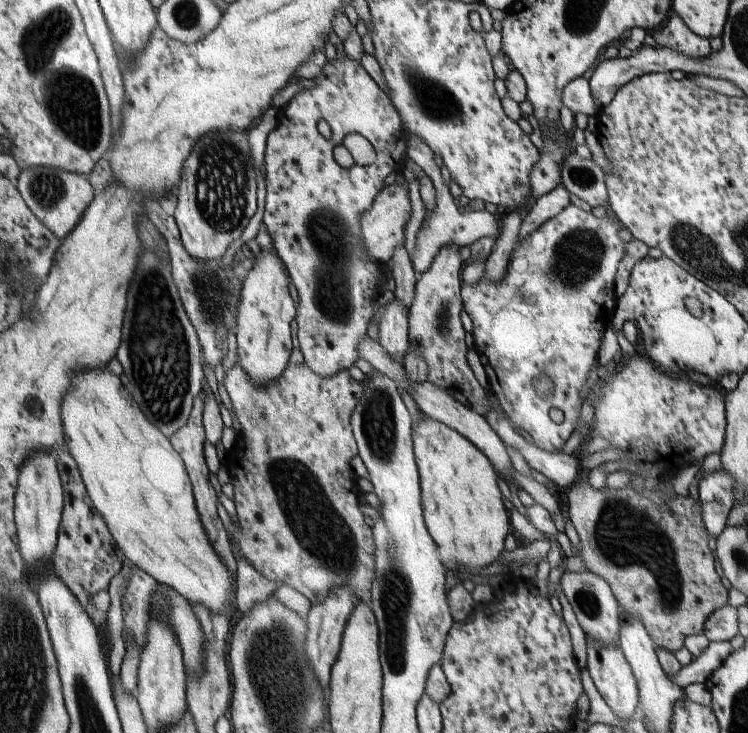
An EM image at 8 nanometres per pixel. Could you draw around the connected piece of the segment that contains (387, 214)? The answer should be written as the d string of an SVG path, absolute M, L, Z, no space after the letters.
M400 183L386 185L386 188L377 196L373 207L361 216L361 237L369 257L377 263L386 263L398 247L404 246L404 228L410 220L412 205L408 196L408 188Z

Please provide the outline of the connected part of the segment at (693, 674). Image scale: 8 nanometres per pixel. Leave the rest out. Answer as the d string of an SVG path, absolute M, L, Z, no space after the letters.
M712 641L698 658L667 678L681 689L692 683L708 683L709 676L732 651L730 641Z

